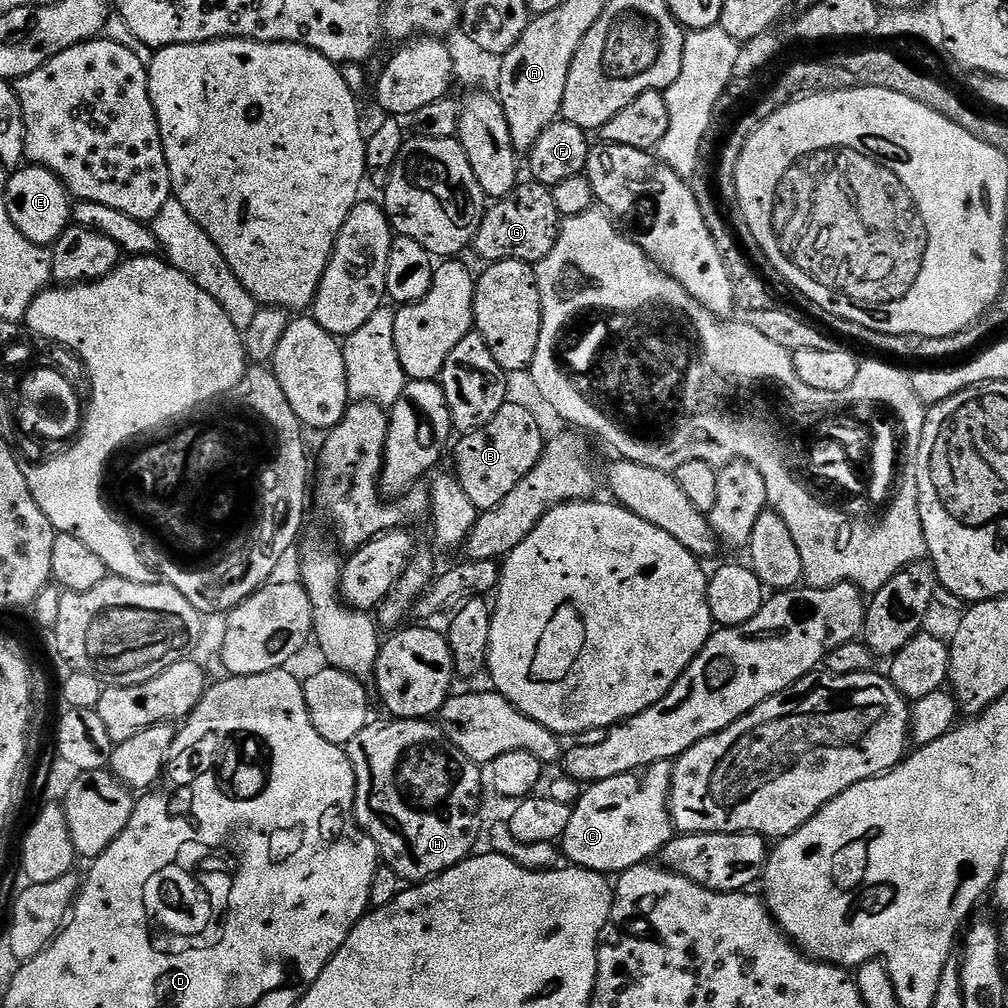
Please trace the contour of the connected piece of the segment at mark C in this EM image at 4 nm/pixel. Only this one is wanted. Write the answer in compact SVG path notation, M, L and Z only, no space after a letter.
M659 760L638 772L618 774L618 778L597 780L595 784L587 785L581 791L579 802L572 805L570 826L566 826L562 841L563 859L565 856L569 865L589 868L591 872L619 874L659 857L660 851L670 843L674 835L670 807L672 769L673 765L669 761Z

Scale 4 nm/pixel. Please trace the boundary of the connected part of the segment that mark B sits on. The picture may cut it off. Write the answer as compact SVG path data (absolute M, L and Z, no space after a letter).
M504 404L486 426L461 435L456 444L456 468L454 474L460 480L462 490L470 494L477 510L496 508L534 470L538 458L544 453L545 440L533 414L525 407Z

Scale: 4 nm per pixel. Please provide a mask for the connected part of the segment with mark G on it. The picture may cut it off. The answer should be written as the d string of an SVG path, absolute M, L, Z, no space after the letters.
M517 183L509 196L495 201L485 211L474 241L474 249L484 262L517 260L534 266L546 258L550 250L554 250L562 223L558 205L554 203L554 194L545 184L527 183Z

